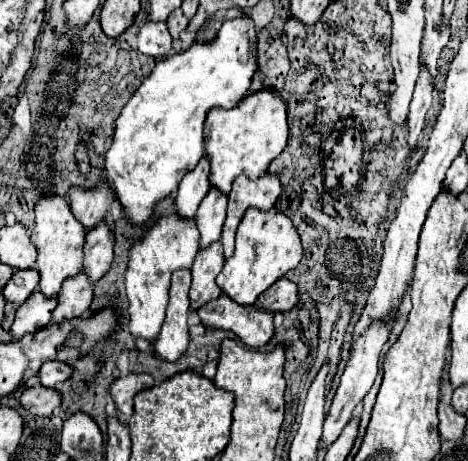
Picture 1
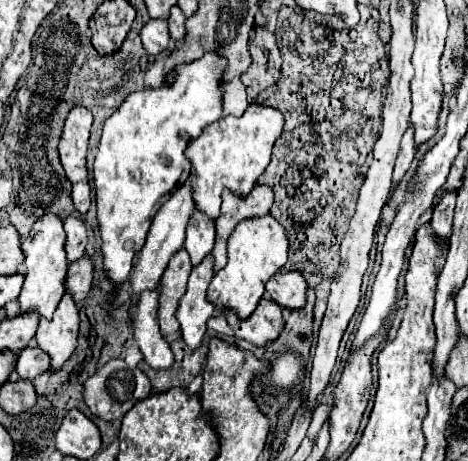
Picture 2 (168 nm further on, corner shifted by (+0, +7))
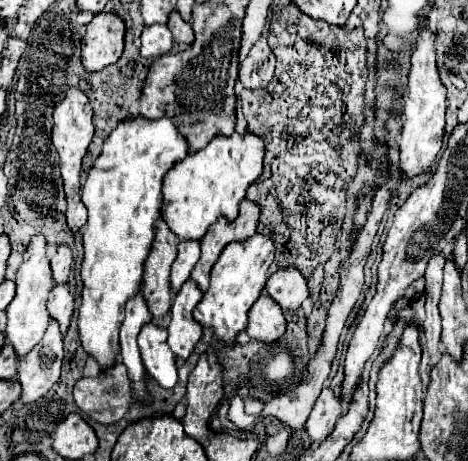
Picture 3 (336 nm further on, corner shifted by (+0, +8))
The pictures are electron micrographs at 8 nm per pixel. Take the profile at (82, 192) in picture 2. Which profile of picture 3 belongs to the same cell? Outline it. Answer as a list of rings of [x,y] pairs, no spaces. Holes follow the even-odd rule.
[[[68,88],[62,102],[58,102],[54,106],[52,116],[54,116],[52,118],[52,144],[60,156],[60,174],[64,180],[64,192],[66,192],[66,202],[68,202],[66,222],[68,222],[68,228],[76,234],[76,232],[80,232],[80,228],[86,224],[86,218],[88,218],[86,206],[80,200],[80,164],[82,164],[82,158],[84,158],[88,144],[94,136],[92,106],[82,90]]]

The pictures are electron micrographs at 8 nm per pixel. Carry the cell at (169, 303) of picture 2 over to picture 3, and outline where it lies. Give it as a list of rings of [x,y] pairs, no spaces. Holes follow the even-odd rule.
[[[164,220],[154,224],[156,234],[152,242],[152,250],[144,262],[144,276],[142,276],[142,296],[146,306],[154,318],[154,322],[162,322],[168,318],[172,296],[170,296],[170,282],[168,272],[174,256],[178,254],[178,238],[166,228]]]

